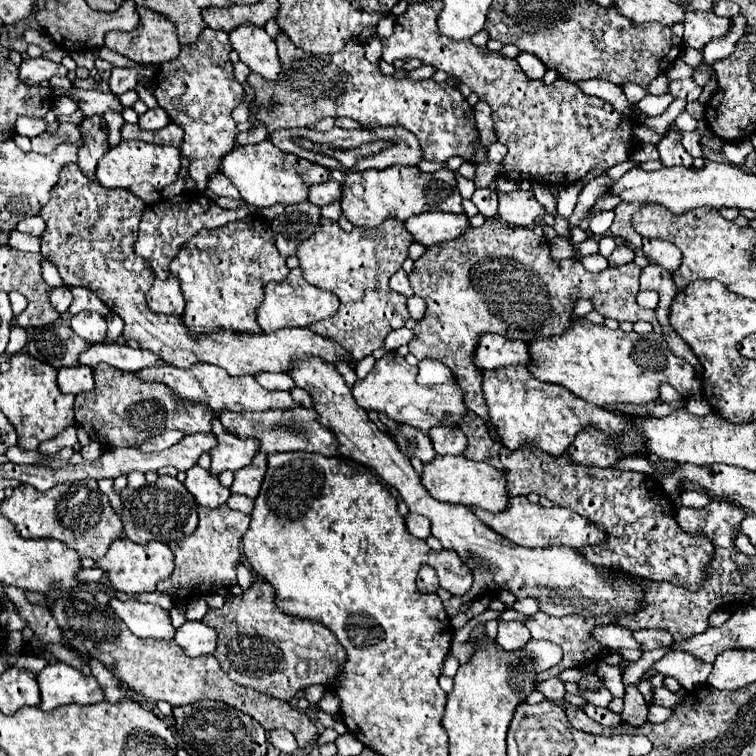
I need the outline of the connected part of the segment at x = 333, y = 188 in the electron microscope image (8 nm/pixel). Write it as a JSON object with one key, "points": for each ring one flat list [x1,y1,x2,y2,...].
{"points":[[329,180,327,184,313,184,309,188,309,202,315,206,325,206,337,200,341,200,341,184,335,180]]}

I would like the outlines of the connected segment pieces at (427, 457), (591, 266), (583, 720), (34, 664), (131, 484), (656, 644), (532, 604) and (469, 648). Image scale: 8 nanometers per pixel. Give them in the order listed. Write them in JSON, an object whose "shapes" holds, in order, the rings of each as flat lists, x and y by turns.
{"shapes":[[[399,424,397,428,389,430,389,434,397,442,399,450,405,452,407,458,419,458,423,464,427,464,435,458,435,450,425,432,413,428,413,426,407,426,407,424]],[[595,254,595,256,585,256,585,258,579,258,581,264,589,270,589,272,603,272,609,264,607,260,601,256,601,254]],[[569,706,569,708,567,708,567,716,569,716,571,726,577,728,577,730,591,732,591,734,609,734,609,732,613,732,611,728,603,728,603,726,599,726,597,722,593,722,581,708]],[[21,654,18,658,15,667,21,670,29,670,33,674,39,674,43,668,47,666,47,662,43,658,37,658,37,656,31,656,31,654]],[[129,472,127,474,127,488,121,492,121,500,127,500,133,492,145,486,145,474,143,472]],[[639,630,639,632,633,632,633,636,635,636,635,640,639,640,639,644,643,644,643,650,671,646,671,642,673,642,671,634,665,630]],[[525,598,525,600,517,600,517,602,515,602,515,604,511,604,509,608,511,608,511,610,521,612,521,614,527,618,527,616,531,616,531,614,535,614,535,612,537,612,539,604,537,604,537,600,533,600,533,598]],[[453,642,453,644,451,644,451,650,449,650,449,654,455,656,461,664,469,662,475,652,477,652,477,646,475,646,475,644,469,644,469,642,463,642,463,644]]]}

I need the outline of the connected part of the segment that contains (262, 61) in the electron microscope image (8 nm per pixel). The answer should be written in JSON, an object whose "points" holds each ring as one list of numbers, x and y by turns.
{"points":[[239,26,231,34,233,50,237,50,239,60,251,68,251,72,263,76,265,80,277,80,281,64,277,58,275,40,267,36,263,28]]}

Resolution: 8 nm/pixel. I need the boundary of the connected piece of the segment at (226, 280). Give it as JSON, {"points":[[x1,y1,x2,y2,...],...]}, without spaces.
{"points":[[249,214,239,222,199,232,179,250,169,266,171,274,181,280,181,288,187,300,181,320,193,336,213,334,219,330,229,330,237,334,263,334,257,324,257,308,259,302,263,302,263,286,271,280,283,280,289,274,285,258,275,248,275,236,271,232,271,226,259,214]]}

